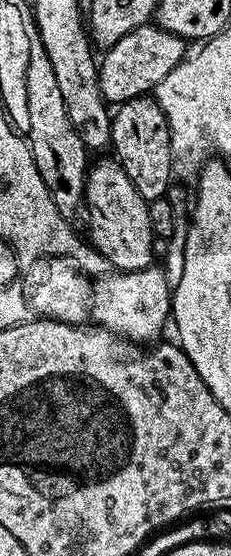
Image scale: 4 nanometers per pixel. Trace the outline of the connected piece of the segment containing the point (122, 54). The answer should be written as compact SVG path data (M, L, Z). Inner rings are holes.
M155 23L143 24L130 30L114 46L99 57L100 90L109 105L119 106L139 96L155 93L156 87L186 58L186 42L180 36L156 27ZM104 56L104 57L103 57Z

